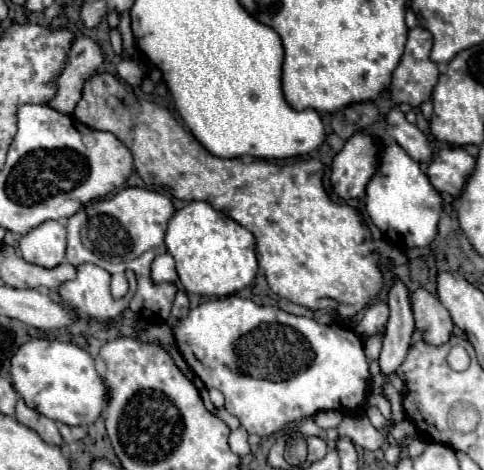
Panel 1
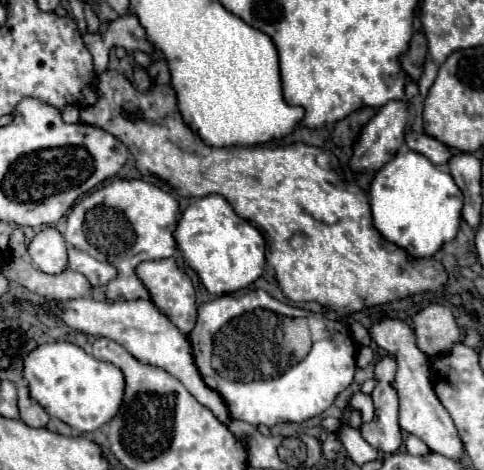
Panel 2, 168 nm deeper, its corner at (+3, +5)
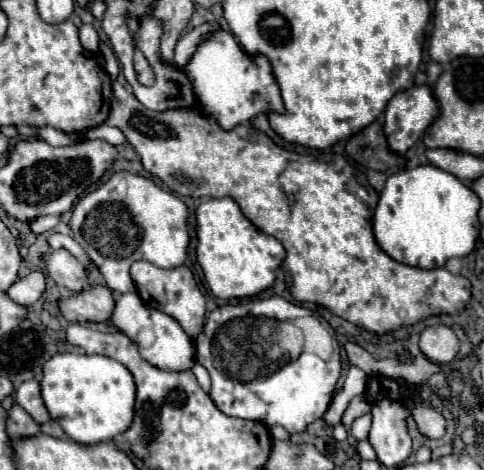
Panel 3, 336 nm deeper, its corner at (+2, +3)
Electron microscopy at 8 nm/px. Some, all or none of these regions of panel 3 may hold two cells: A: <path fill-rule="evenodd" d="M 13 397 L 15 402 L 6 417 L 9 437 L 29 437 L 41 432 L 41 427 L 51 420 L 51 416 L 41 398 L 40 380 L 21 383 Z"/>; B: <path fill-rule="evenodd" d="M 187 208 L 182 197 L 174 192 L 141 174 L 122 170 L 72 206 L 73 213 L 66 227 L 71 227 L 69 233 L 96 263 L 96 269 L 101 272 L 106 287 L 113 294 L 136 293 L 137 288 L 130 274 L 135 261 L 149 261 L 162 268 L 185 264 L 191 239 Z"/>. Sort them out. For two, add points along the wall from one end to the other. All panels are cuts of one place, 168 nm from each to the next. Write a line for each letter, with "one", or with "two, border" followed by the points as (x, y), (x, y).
A: two, border (14, 403), (16, 402), (40, 427)
B: one

